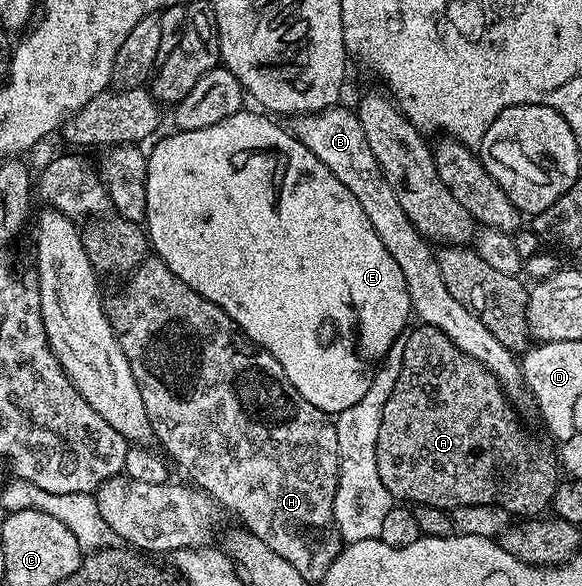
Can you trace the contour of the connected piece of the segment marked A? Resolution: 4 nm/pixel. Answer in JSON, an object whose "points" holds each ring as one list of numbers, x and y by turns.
{"points":[[422,323,416,326,405,337,405,341,415,348,412,353,407,351,403,354,399,379,405,384,393,387,393,395,389,395,389,408,381,415,381,431,377,435,377,443,381,446,381,483,387,485,396,502,407,503,411,497,412,506,428,505,453,510,470,505,486,505,490,501,492,505,505,507,505,511,519,519,534,513,546,514,549,509,548,491,554,491,561,480,561,469,556,458,538,449,523,434,507,402,508,394,480,361,465,355,465,351,455,346,453,339,449,339,449,335,437,327]]}

